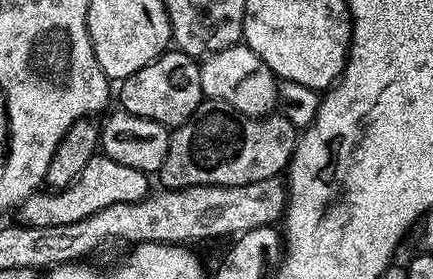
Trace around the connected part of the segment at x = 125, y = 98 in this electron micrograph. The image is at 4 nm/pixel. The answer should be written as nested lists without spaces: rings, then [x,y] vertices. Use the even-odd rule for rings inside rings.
[[[166,49],[158,59],[131,73],[131,77],[120,80],[118,87],[121,88],[118,91],[116,88],[115,99],[121,102],[118,103],[120,110],[159,121],[170,129],[188,123],[198,114],[197,106],[203,103],[198,60],[176,49]]]

